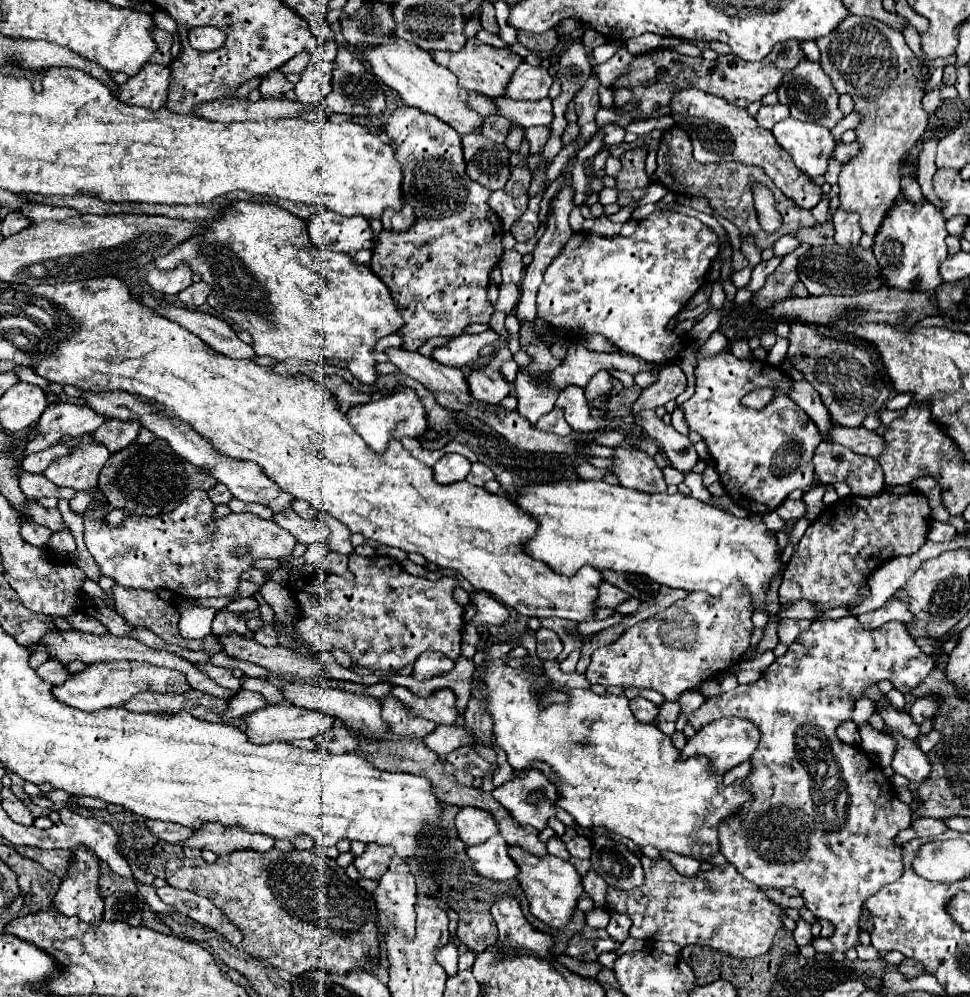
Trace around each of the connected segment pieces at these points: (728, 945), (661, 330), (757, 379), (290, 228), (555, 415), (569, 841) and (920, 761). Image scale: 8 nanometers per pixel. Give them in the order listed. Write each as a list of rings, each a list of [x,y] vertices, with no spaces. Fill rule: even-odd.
[[[641,857],[645,883],[633,891],[609,887],[607,905],[633,921],[629,935],[643,941],[673,941],[681,947],[699,943],[733,957],[759,957],[769,951],[773,937],[783,927],[785,909],[767,897],[763,889],[745,881],[737,867],[725,863],[695,877],[685,877],[665,861]]]
[[[655,211],[637,225],[635,235],[631,237],[601,237],[585,231],[575,233],[545,271],[545,279],[537,293],[537,317],[557,329],[569,329],[571,337],[601,333],[617,345],[619,351],[637,355],[653,365],[677,361],[685,349],[685,339],[669,329],[669,317],[675,317],[697,293],[717,253],[719,239],[715,231],[703,225],[697,217],[681,213]]]
[[[723,351],[711,359],[703,359],[695,369],[695,377],[695,395],[681,405],[681,409],[685,411],[685,421],[689,429],[697,431],[707,443],[707,449],[715,459],[715,467],[721,475],[721,483],[739,507],[747,507],[751,513],[765,515],[777,509],[791,491],[809,489],[813,485],[813,449],[817,449],[823,437],[817,425],[813,425],[813,421],[809,421],[809,417],[801,413],[801,407],[791,401],[789,385],[793,385],[793,381],[781,369],[757,359],[737,359],[733,353]],[[769,385],[777,389],[771,405],[765,405],[765,409],[749,409],[741,405],[741,399],[747,393]]]
[[[237,201],[225,209],[221,217],[209,221],[205,233],[191,237],[169,255],[155,259],[157,269],[173,269],[179,263],[189,263],[193,273],[199,273],[203,281],[211,285],[207,303],[217,313],[231,319],[239,329],[251,333],[255,355],[267,355],[279,363],[289,357],[311,363],[331,363],[351,371],[361,383],[373,385],[379,377],[373,355],[375,343],[381,337],[399,331],[403,325],[393,295],[371,267],[355,263],[345,253],[315,249],[307,235],[305,221],[275,205]]]
[[[555,407],[551,413],[547,413],[545,417],[541,417],[537,423],[535,423],[537,429],[543,429],[543,431],[553,431],[557,435],[569,435],[571,433],[571,427],[567,425],[565,417],[563,417],[563,409]]]
[[[567,829],[565,837],[561,837],[569,849],[569,853],[573,857],[579,857],[579,859],[589,859],[591,853],[593,853],[593,843],[591,839],[579,835],[575,829]]]
[[[885,729],[885,733],[897,737],[897,753],[891,761],[891,767],[895,773],[907,777],[913,783],[925,781],[929,777],[929,759],[927,755],[909,739],[905,739],[901,733]]]

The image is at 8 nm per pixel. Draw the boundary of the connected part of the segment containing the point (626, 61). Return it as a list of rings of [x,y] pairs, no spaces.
[[[623,47],[609,61],[605,61],[601,65],[595,65],[595,73],[597,73],[599,81],[605,87],[611,87],[611,85],[615,85],[627,73],[627,67],[631,63],[633,63],[633,55]]]

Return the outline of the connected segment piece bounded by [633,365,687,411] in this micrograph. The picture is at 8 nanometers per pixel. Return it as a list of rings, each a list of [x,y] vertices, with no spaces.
[[[667,365],[659,371],[659,381],[642,390],[639,399],[633,403],[633,411],[657,409],[667,401],[677,399],[687,387],[687,377],[679,365]]]

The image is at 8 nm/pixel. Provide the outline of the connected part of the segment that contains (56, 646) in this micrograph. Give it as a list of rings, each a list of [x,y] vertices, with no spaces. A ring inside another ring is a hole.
[[[55,631],[55,633],[49,633],[41,639],[41,643],[49,649],[51,653],[51,659],[57,659],[61,663],[69,663],[69,661],[83,661],[83,663],[101,663],[101,661],[147,661],[151,665],[159,665],[159,667],[169,667],[169,669],[177,669],[181,673],[185,673],[187,681],[189,681],[189,687],[191,689],[197,689],[197,691],[205,691],[209,695],[215,695],[215,697],[221,697],[221,699],[231,699],[235,693],[227,687],[221,687],[219,683],[215,683],[211,677],[207,677],[203,671],[199,671],[199,667],[179,655],[173,655],[169,651],[155,651],[155,649],[149,649],[147,645],[135,641],[135,639],[129,639],[129,637],[115,637],[111,633],[105,633],[105,635],[93,635],[93,633],[83,633],[83,631]]]

